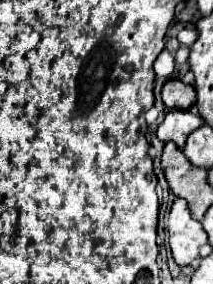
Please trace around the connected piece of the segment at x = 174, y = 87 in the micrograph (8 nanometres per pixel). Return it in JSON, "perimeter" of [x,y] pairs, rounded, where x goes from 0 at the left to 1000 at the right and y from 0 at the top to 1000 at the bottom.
{"perimeter":[[[793,278],[765,299],[756,335],[784,384],[887,384],[915,370],[915,313],[840,278]]]}

